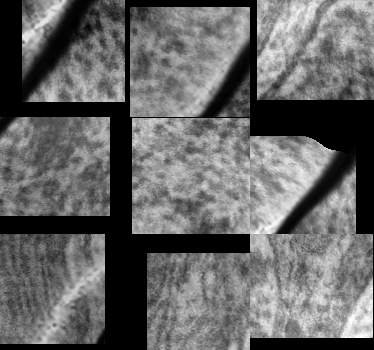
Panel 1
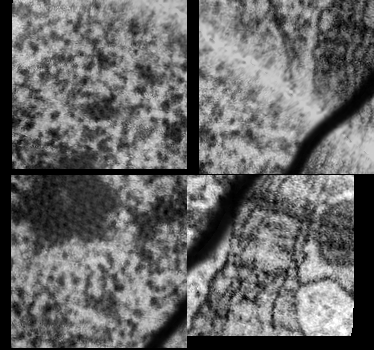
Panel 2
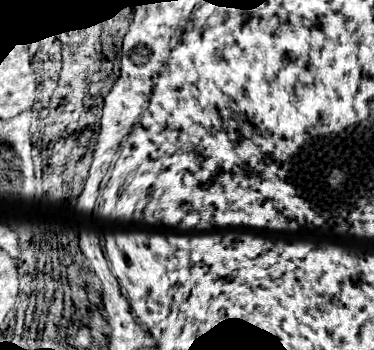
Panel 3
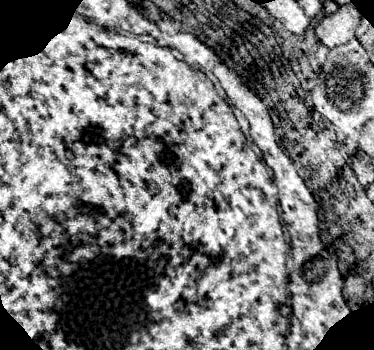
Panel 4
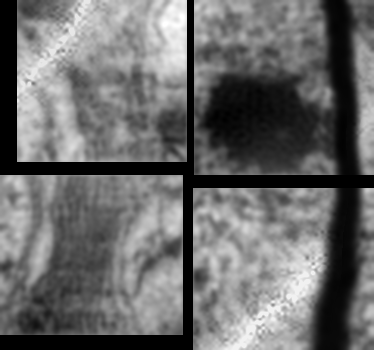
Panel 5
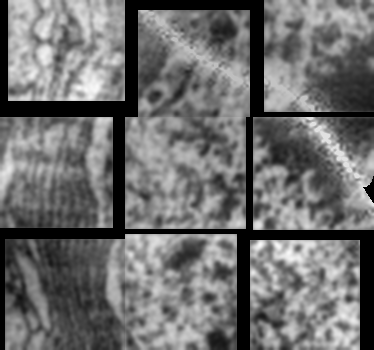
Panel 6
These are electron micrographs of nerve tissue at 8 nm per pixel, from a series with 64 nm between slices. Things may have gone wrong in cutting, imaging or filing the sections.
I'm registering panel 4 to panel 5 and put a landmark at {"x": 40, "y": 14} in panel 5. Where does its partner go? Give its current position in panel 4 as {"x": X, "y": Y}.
{"x": 308, "y": 265}

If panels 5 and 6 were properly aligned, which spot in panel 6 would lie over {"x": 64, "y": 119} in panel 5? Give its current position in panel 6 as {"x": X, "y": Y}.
{"x": 96, "y": 131}

